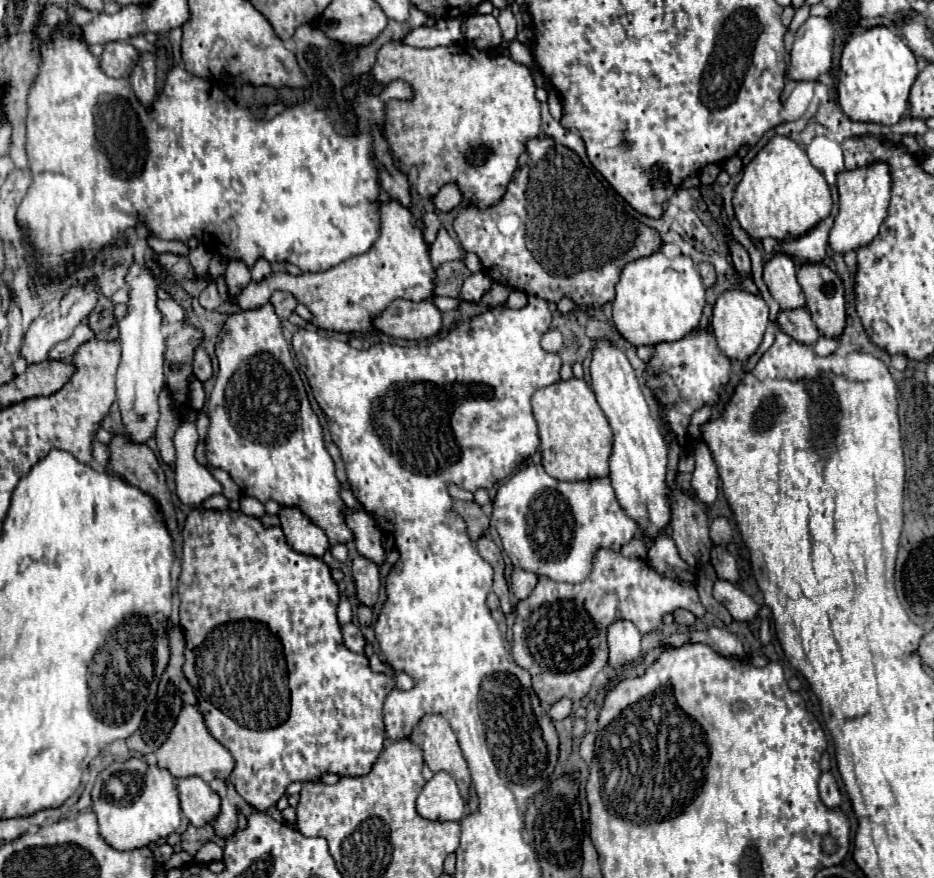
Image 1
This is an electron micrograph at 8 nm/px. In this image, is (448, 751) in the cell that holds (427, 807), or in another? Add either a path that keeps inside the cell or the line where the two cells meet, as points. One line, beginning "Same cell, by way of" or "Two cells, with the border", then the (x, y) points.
Two cells, with the border (435, 773), (444, 771), (453, 776), (461, 795), (466, 801)

